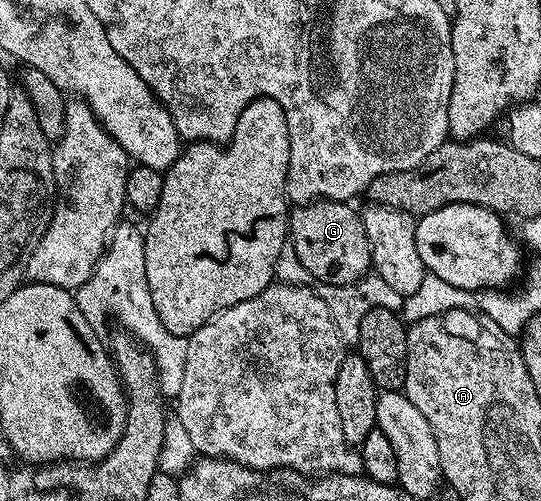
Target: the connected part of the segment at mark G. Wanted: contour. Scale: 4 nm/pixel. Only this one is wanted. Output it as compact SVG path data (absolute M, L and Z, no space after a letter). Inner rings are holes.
M315 199L289 212L288 242L295 249L310 280L336 287L352 287L370 274L373 258L360 214L340 199Z

